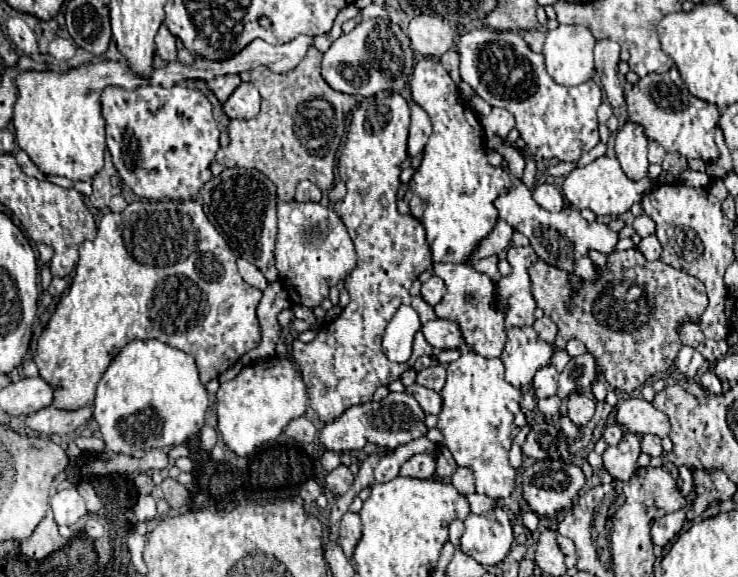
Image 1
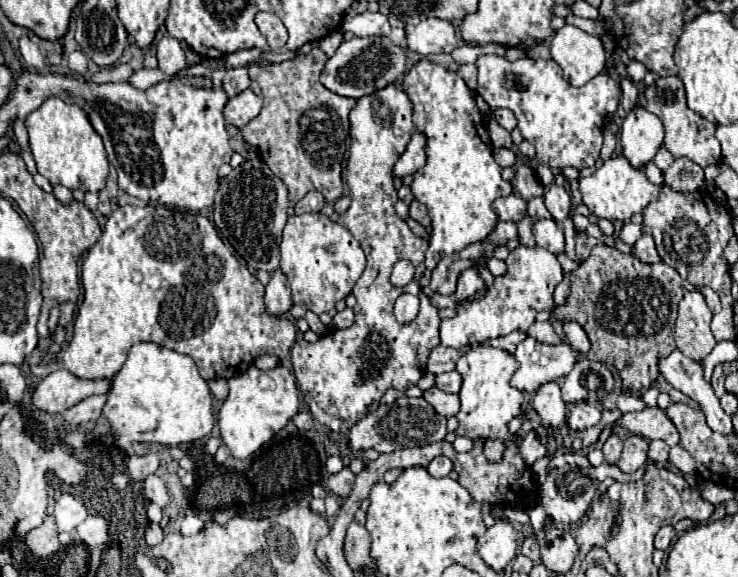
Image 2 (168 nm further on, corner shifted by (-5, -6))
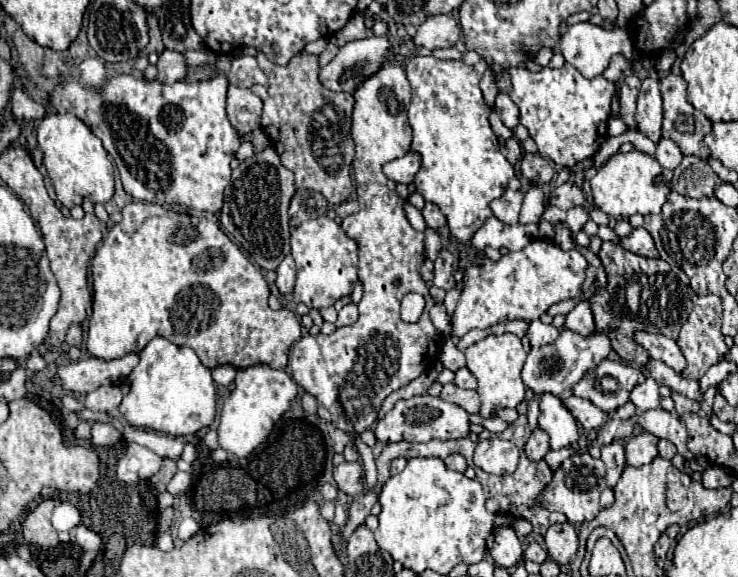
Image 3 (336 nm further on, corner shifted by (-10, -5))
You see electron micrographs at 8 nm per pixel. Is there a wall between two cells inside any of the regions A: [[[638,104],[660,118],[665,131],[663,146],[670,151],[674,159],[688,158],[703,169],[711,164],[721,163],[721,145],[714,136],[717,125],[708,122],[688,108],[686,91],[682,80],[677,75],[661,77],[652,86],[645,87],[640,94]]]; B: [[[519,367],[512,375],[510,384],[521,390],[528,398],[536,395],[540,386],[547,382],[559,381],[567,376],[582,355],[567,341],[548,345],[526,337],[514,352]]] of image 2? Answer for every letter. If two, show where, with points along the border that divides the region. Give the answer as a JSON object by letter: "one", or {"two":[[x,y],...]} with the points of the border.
{"A":"one","B":"one"}

